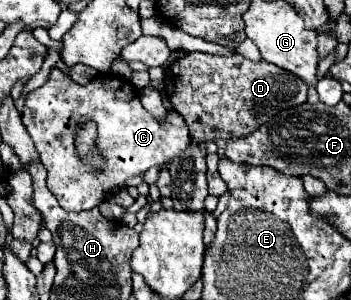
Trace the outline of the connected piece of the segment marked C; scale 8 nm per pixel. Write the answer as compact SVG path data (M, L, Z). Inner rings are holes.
M52 69L50 79L42 87L38 87L36 91L32 91L26 97L26 111L22 115L22 123L24 123L26 131L30 133L34 145L36 145L36 151L40 155L42 165L48 171L48 189L54 193L60 207L66 209L66 211L84 211L84 209L92 209L92 207L100 205L104 195L110 189L124 187L130 177L142 175L150 167L160 167L160 165L172 161L172 157L176 157L182 149L186 149L190 145L188 127L186 127L184 119L176 111L166 113L166 117L158 121L156 117L152 117L142 107L140 93L134 91L134 85L128 79L122 79L122 77L112 75L112 73L106 73L106 75L102 73L94 81L90 81L86 85L80 85L80 83L72 81L68 75L64 75L60 69ZM88 101L94 101L94 123L96 123L98 135L102 135L102 141L96 141L98 151L106 159L106 163L104 163L104 167L100 171L92 169L90 165L84 165L82 159L78 157L76 149L74 149L76 147L74 125L78 121L88 119Z

